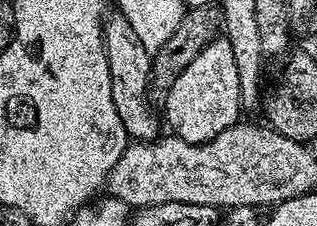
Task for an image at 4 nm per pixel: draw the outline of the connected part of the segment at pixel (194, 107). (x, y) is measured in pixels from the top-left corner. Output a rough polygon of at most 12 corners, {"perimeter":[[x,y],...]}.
{"perimeter":[[220,35],[166,92],[169,132],[193,145],[239,124],[240,71]]}

